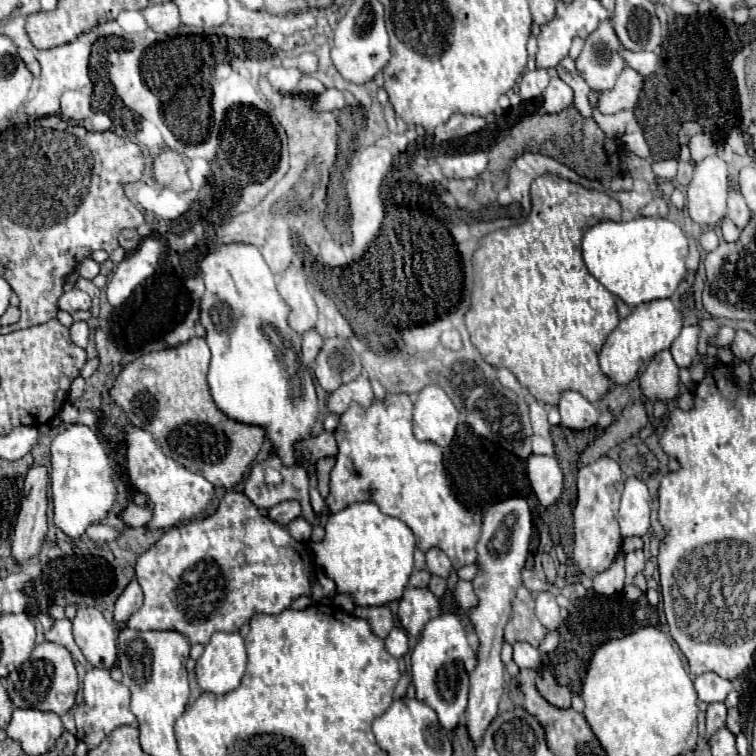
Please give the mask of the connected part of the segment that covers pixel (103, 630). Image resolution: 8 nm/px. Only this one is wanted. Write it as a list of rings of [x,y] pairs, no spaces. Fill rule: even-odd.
[[[80,606],[76,618],[72,620],[72,632],[78,648],[92,666],[106,670],[114,666],[118,628],[110,624],[100,610]]]

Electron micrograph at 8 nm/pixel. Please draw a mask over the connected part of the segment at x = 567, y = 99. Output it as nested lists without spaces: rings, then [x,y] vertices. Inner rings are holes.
[[[552,78],[548,88],[544,90],[544,110],[548,114],[562,112],[572,104],[572,90],[560,78]]]

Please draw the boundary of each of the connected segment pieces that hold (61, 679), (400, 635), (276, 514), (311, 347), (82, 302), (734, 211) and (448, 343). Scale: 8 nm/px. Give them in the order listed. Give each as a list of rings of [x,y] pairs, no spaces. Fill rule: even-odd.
[[[48,640],[34,646],[30,658],[20,666],[18,674],[20,674],[22,690],[20,692],[8,690],[14,706],[36,708],[36,710],[44,710],[44,712],[56,712],[60,716],[74,706],[76,692],[78,692],[78,674],[74,668],[74,660],[64,646],[48,642]]]
[[[392,628],[390,634],[386,636],[386,650],[394,656],[394,658],[400,658],[408,652],[408,636],[402,628]]]
[[[288,500],[284,504],[276,504],[272,508],[268,508],[268,518],[280,524],[290,524],[294,518],[300,516],[300,504],[296,504],[294,500]]]
[[[308,330],[302,336],[302,364],[306,368],[310,368],[310,370],[312,370],[312,364],[314,364],[316,354],[320,350],[320,342],[322,342],[322,336],[316,330]]]
[[[72,288],[70,292],[64,292],[62,298],[58,300],[58,308],[66,312],[76,312],[76,310],[88,310],[90,308],[90,296],[78,288]]]
[[[730,188],[728,190],[728,218],[738,226],[744,228],[744,224],[748,224],[750,220],[750,210],[744,202],[744,196],[738,192],[738,188]]]
[[[448,330],[442,334],[442,344],[448,348],[448,350],[460,350],[462,342],[460,342],[460,334],[456,330]]]

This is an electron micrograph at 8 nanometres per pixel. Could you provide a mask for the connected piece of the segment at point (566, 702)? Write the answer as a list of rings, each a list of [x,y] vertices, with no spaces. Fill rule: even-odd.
[[[550,686],[550,688],[540,688],[540,692],[544,694],[544,698],[546,698],[552,706],[558,706],[558,708],[568,708],[568,706],[570,706],[572,694],[570,694],[568,688]]]

